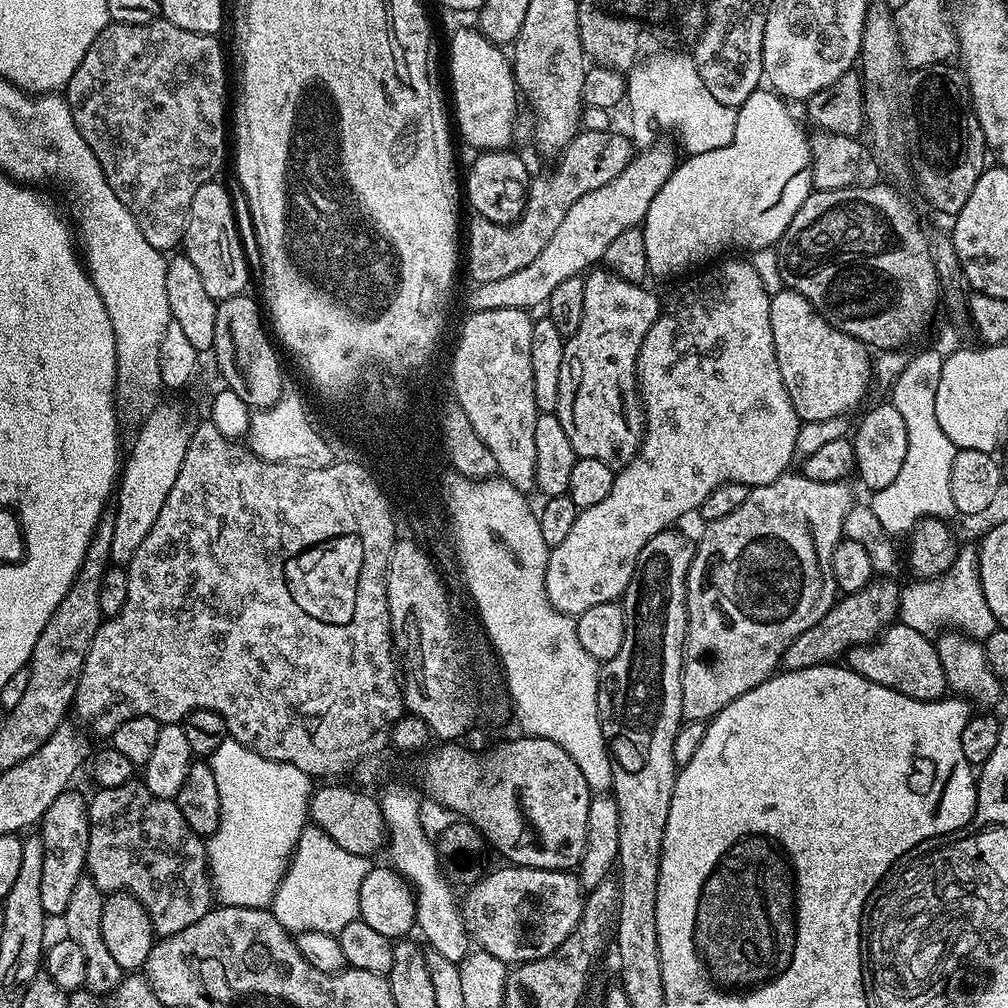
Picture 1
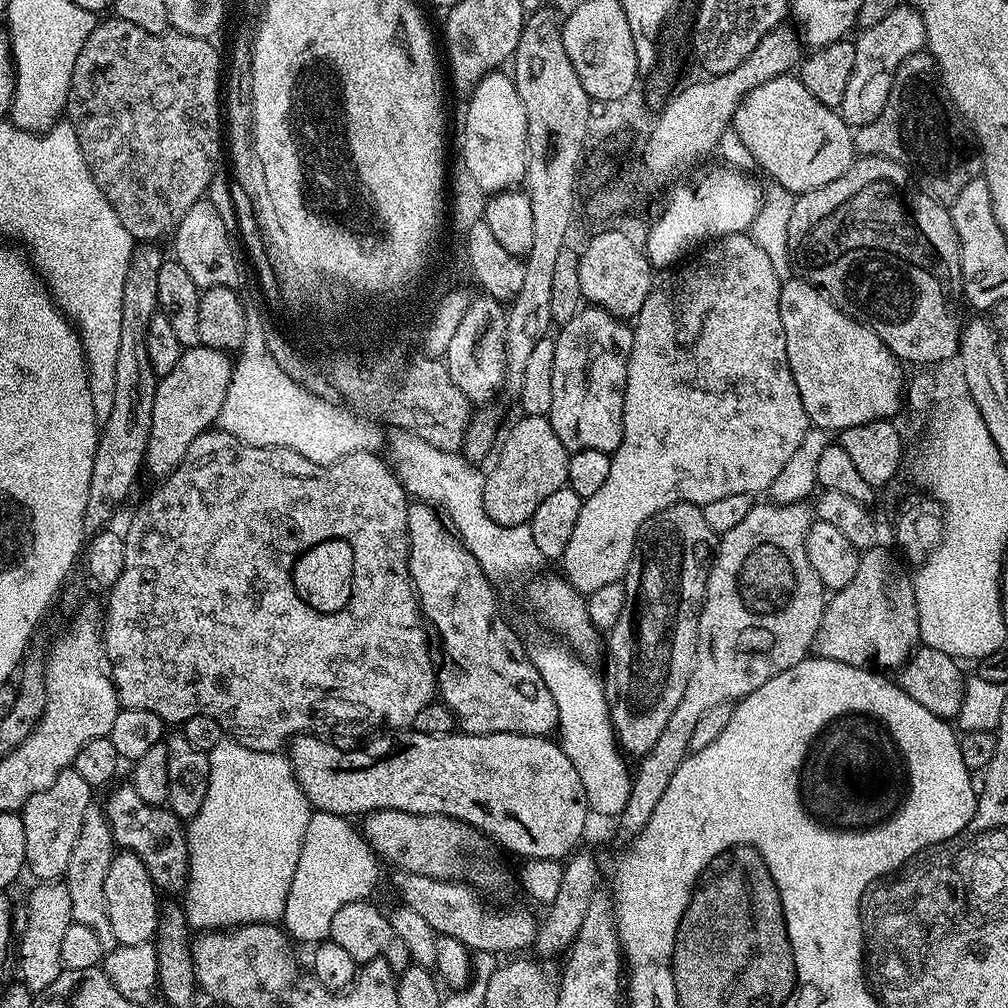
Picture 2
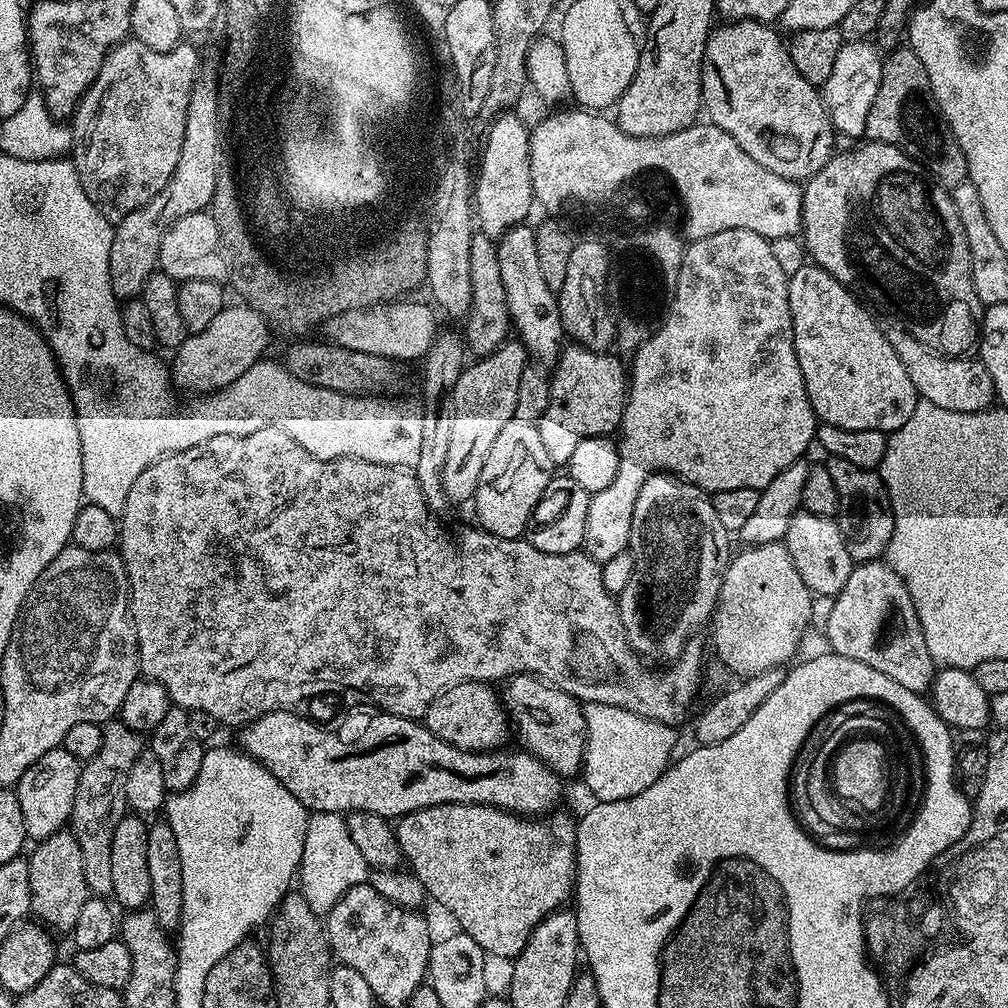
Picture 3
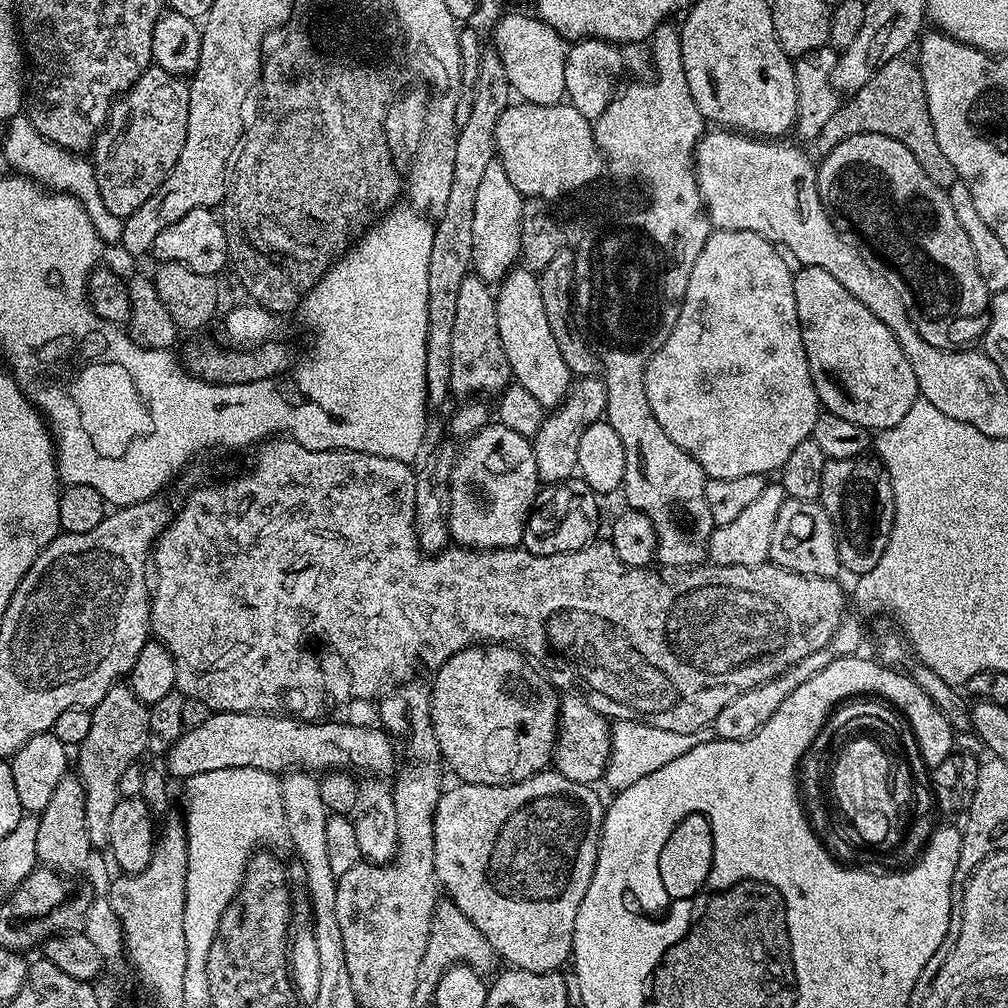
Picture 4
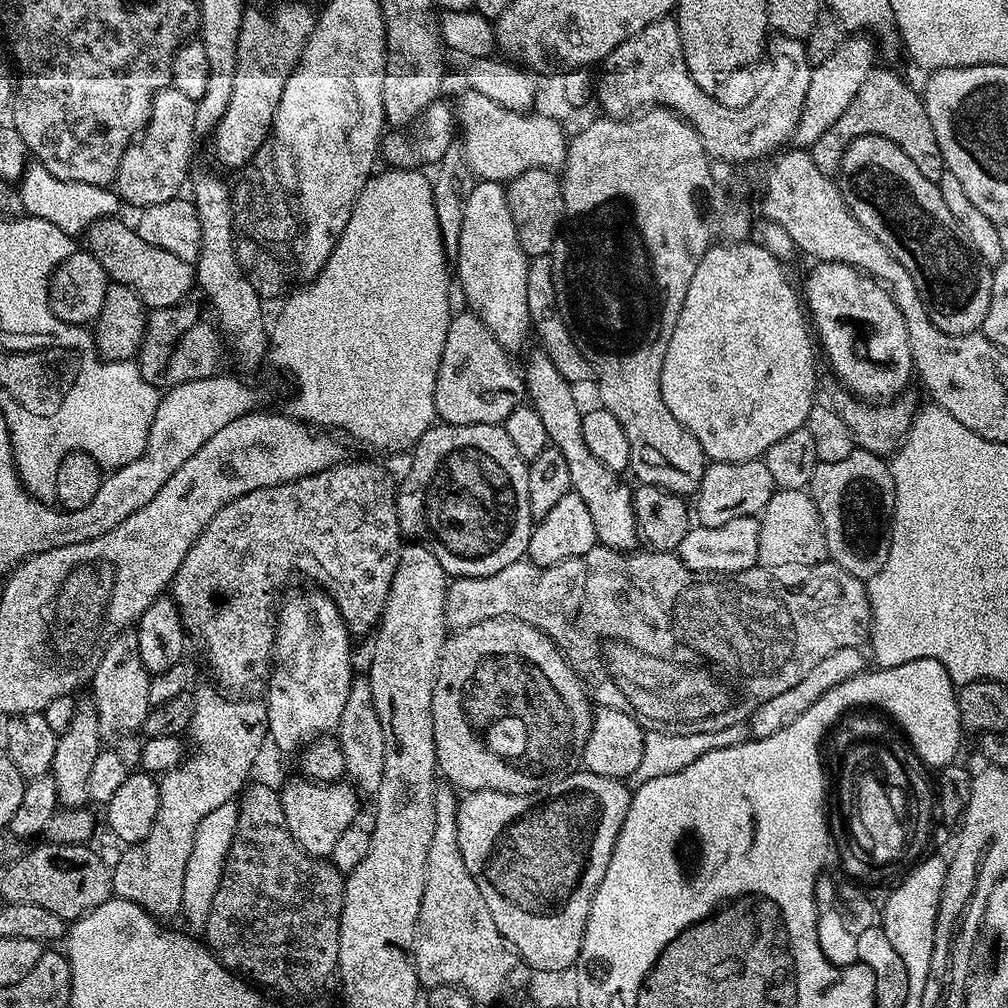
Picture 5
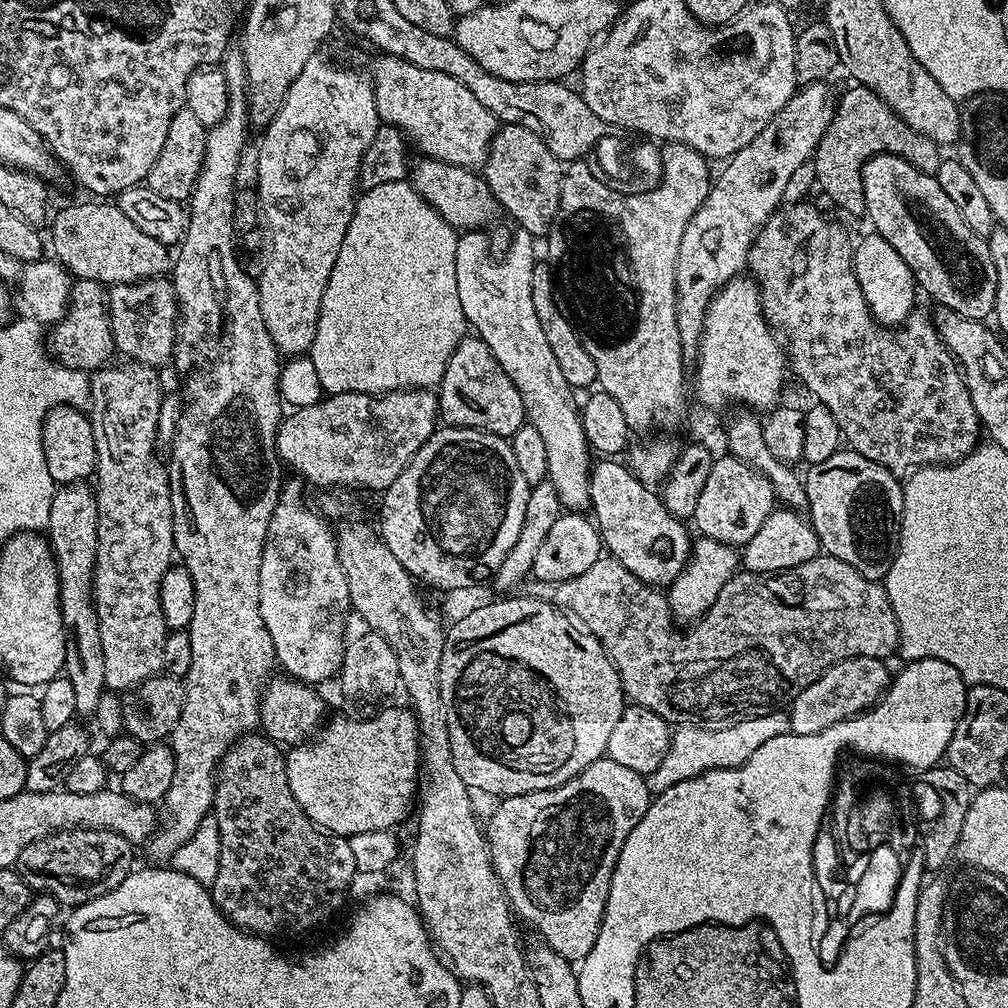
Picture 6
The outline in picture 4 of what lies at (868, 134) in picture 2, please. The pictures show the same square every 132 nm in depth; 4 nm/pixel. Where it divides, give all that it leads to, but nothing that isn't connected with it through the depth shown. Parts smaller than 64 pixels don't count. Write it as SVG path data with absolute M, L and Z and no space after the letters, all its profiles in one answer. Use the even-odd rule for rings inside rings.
M897 58L886 62L857 92L851 93L836 109L835 114L822 126L814 141L821 153L834 150L838 142L854 138L854 134L886 134L894 138L918 158L918 166L926 170L926 175L934 186L947 190L956 180L954 166L946 159L946 154L938 147L938 134L934 134L934 122L930 122L930 106L926 102L926 86L922 74L915 63L908 58Z

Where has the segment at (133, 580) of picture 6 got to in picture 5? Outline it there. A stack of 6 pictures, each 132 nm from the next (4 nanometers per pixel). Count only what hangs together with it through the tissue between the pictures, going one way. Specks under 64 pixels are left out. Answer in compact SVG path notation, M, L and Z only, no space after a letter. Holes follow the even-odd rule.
M121 634L111 640L102 654L96 677L90 685L90 698L98 710L100 731L105 737L136 734L144 727L150 711L150 673L142 666L135 635Z

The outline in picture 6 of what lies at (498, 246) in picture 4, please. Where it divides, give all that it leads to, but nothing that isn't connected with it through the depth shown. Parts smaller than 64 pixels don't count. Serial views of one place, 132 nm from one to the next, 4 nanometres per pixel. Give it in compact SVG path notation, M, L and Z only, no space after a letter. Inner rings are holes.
M468 230L457 239L454 270L458 278L458 299L462 301L462 314L468 319L469 325L474 329L475 335L490 346L498 366L510 374L510 382L518 386L518 394L522 394L524 415L527 423L542 434L546 445L546 462L548 463L547 483L554 486L556 496L560 499L561 509L584 510L589 507L590 488L588 478L594 462L593 453L588 447L588 439L582 430L580 421L580 408L572 401L574 389L568 385L562 370L558 367L550 345L546 343L546 333L538 323L538 314L534 310L534 294L532 293L532 275L538 256L532 249L534 237L529 232L513 231L512 245L508 253L501 260L492 257L492 248L488 245L487 231Z

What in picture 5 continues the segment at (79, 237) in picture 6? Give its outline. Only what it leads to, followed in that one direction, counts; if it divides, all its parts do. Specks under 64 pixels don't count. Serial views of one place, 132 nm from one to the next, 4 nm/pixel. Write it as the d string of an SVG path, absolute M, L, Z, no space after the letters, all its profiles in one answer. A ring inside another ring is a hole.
M120 218L99 220L97 224L92 224L86 239L87 251L102 262L102 270L106 270L109 281L130 286L130 290L134 290L144 303L145 309L174 308L189 299L188 291L194 288L193 265L158 246L150 246L150 242L138 238L135 227L128 225L127 228Z

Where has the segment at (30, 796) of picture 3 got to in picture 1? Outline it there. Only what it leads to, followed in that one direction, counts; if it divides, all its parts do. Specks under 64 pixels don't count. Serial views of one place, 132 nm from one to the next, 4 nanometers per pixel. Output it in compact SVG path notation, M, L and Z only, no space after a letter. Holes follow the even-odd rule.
M66 790L50 802L44 819L38 825L38 834L44 843L42 862L42 910L49 917L63 917L70 903L70 894L85 875L88 862L88 800L80 792Z

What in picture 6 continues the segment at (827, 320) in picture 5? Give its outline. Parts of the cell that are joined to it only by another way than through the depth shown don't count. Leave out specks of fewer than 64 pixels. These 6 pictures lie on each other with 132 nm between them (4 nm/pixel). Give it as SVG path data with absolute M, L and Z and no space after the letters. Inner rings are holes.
M872 230L869 231L869 236L855 241L852 261L854 274L858 278L858 286L862 286L862 294L870 306L874 319L885 326L903 324L917 307L918 285L902 254L898 254L898 250L894 250L894 246L886 242L886 238L882 238Z

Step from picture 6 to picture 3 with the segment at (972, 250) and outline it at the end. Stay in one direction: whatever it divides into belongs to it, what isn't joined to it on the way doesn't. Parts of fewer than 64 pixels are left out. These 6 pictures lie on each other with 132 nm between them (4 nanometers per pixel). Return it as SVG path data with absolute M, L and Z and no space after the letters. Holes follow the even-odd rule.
M877 140L860 143L864 144L858 145L857 148L848 148L845 152L837 151L826 162L826 166L822 166L822 170L818 170L818 174L811 176L803 185L802 243L811 263L817 264L822 270L826 270L838 282L855 286L857 289L860 287L878 307L885 308L892 315L891 319L895 323L905 328L914 338L918 338L918 342L925 344L931 351L938 352L941 356L955 356L957 358L971 353L968 351L971 348L973 351L980 334L982 305L974 290L970 250L966 246L966 234L962 230L958 210L954 210L951 191L936 183L924 171L924 167L917 160L911 160L902 149L883 144Z

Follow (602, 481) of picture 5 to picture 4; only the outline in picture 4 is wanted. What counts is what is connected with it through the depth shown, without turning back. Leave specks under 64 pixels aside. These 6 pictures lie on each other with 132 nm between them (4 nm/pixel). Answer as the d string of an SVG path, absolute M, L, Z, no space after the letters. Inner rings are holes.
M524 266L513 268L499 281L495 297L498 338L502 338L502 350L506 350L506 362L510 362L513 381L521 384L531 396L538 398L545 410L559 408L560 403L568 396L574 377L566 366L566 361L562 359L562 350L558 350L554 330L550 330L537 273Z

